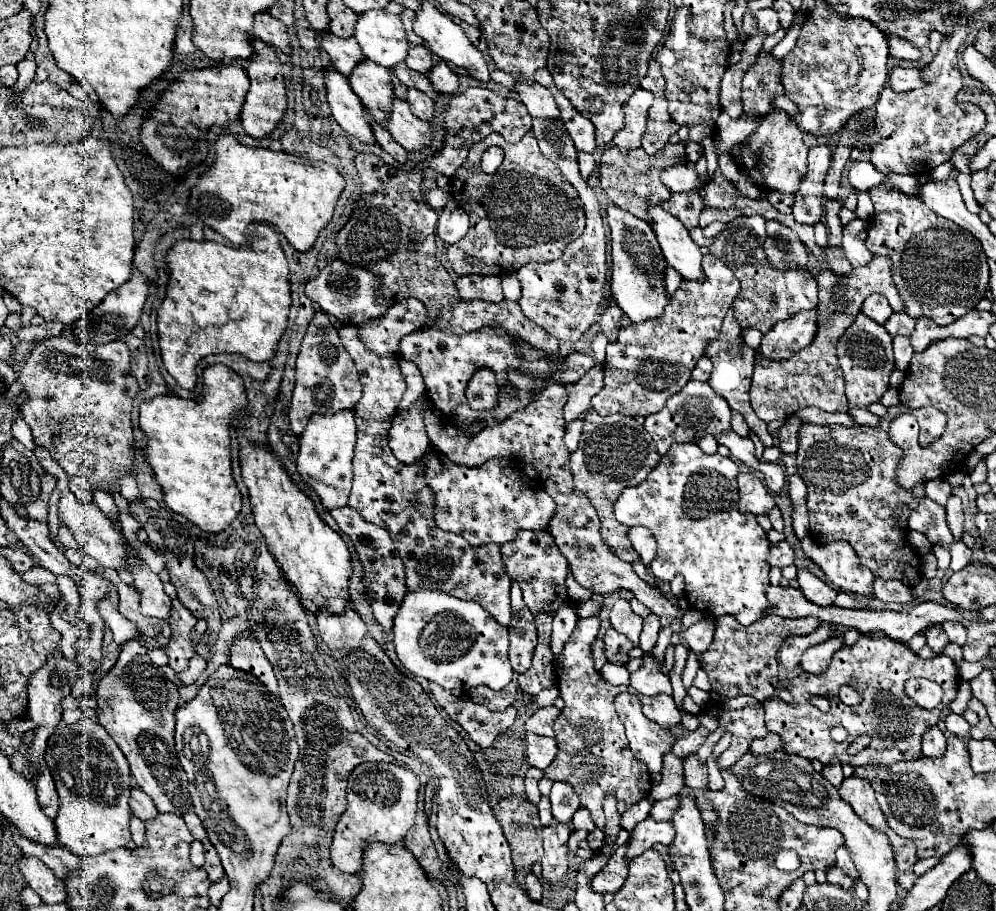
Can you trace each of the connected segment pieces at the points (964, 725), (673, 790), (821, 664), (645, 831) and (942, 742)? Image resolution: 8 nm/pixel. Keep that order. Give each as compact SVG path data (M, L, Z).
M950 713L950 715L948 715L948 719L946 719L946 729L952 731L954 735L958 735L958 737L964 737L964 739L968 739L968 735L970 735L970 725L968 725L968 721L966 721L962 715L956 715L956 713Z
M668 751L666 759L664 759L664 769L662 769L662 781L652 787L650 797L666 799L670 795L676 795L682 787L684 787L684 769L682 769L678 757Z
M836 635L834 639L828 639L812 649L808 649L802 657L802 667L808 673L822 673L824 669L828 669L832 655L844 645L844 635Z
M646 817L630 831L630 841L626 847L626 857L634 859L642 855L646 849L650 849L654 843L670 845L674 841L674 825L670 821L654 821L652 817Z
M932 727L924 737L922 737L922 755L924 757L940 757L944 755L946 749L946 737L938 727Z

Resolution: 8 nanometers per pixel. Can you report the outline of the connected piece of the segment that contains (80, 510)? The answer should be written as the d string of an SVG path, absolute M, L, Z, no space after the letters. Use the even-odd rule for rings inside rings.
M64 491L58 499L58 519L64 527L68 527L68 531L74 535L76 543L86 555L94 557L104 567L124 569L124 545L120 545L120 533L116 533L116 529L108 525L108 517L104 517L98 505L82 503L72 491Z

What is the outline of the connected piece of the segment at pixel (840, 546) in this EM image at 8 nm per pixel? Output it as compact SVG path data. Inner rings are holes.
M809 535L802 539L802 549L804 553L824 571L826 579L836 585L838 589L842 591L850 591L850 593L856 593L856 595L872 595L872 571L864 565L860 565L860 559L854 551L854 547L848 543L848 541L836 541L834 543L818 543L814 541Z

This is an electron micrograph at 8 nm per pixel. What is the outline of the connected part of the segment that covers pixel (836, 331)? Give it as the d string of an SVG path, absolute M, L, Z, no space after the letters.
M872 257L868 265L856 267L848 275L836 275L828 267L818 273L816 277L818 281L818 307L816 307L818 331L812 343L800 349L798 353L794 353L794 357L786 361L756 361L752 387L750 387L750 403L752 403L754 413L762 421L770 423L774 419L790 417L796 409L802 409L802 407L818 407L828 413L848 411L844 379L842 379L840 365L836 359L836 341L840 333L844 333L844 329L852 325L852 321L856 319L860 311L860 305L872 293L884 295L890 301L890 307L894 311L906 313L904 299L896 291L896 283L892 279L890 267L892 267L892 261L888 257Z

